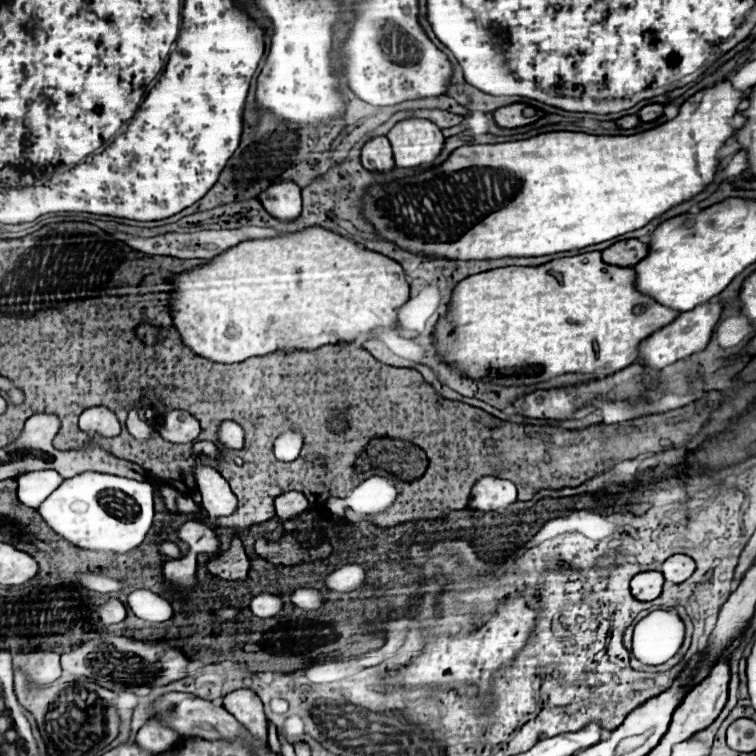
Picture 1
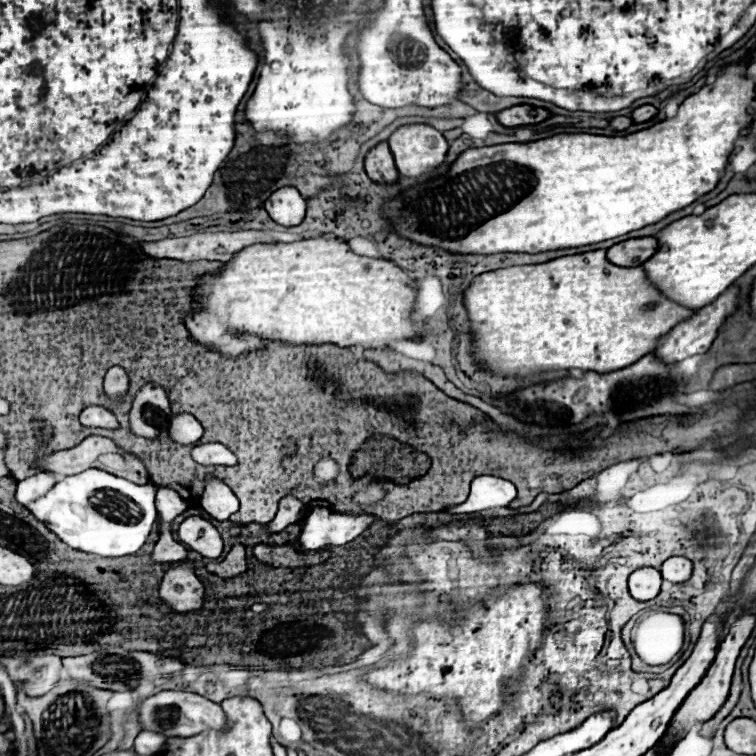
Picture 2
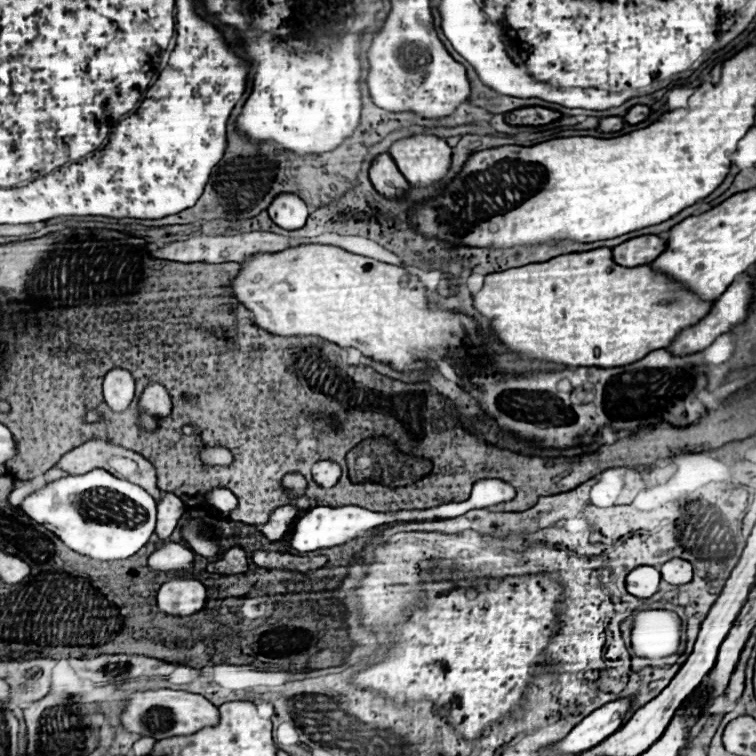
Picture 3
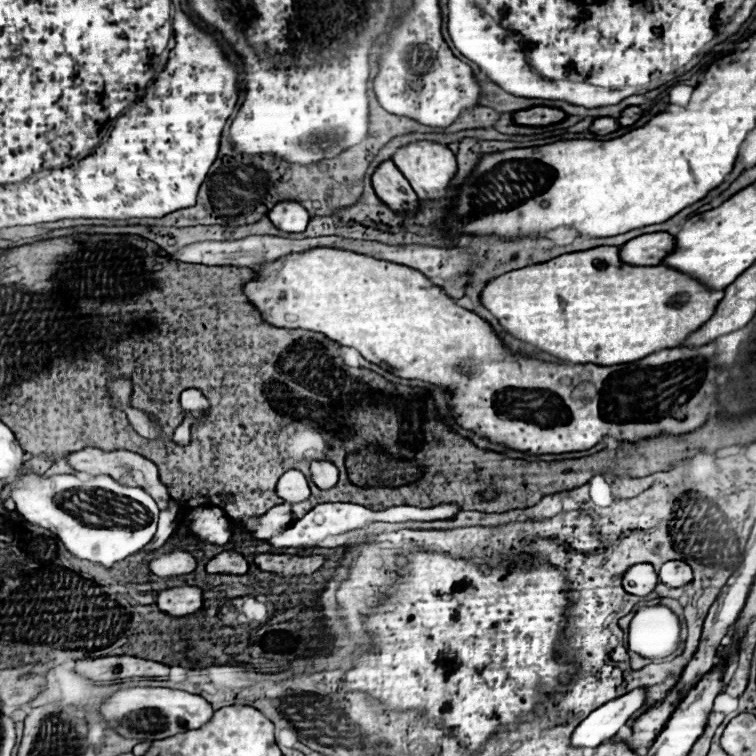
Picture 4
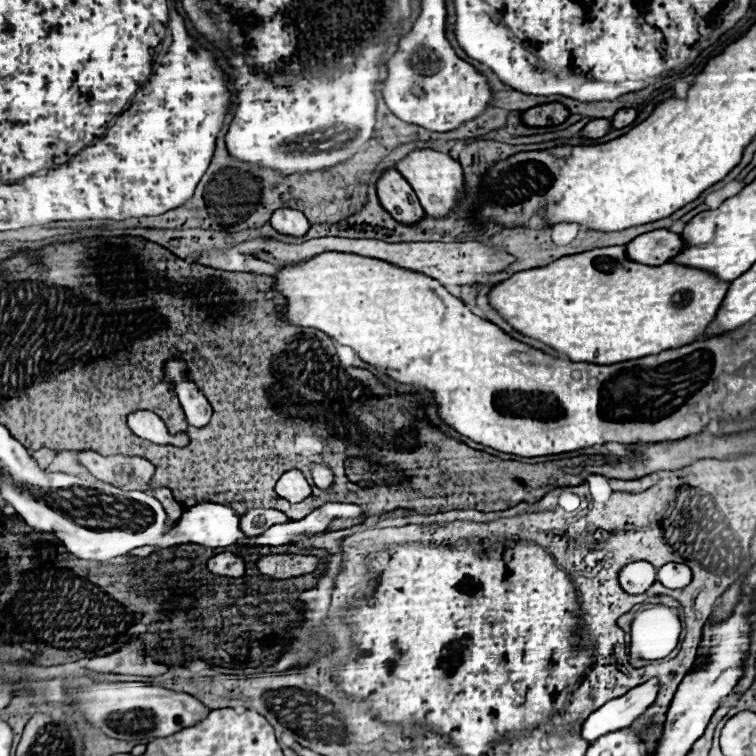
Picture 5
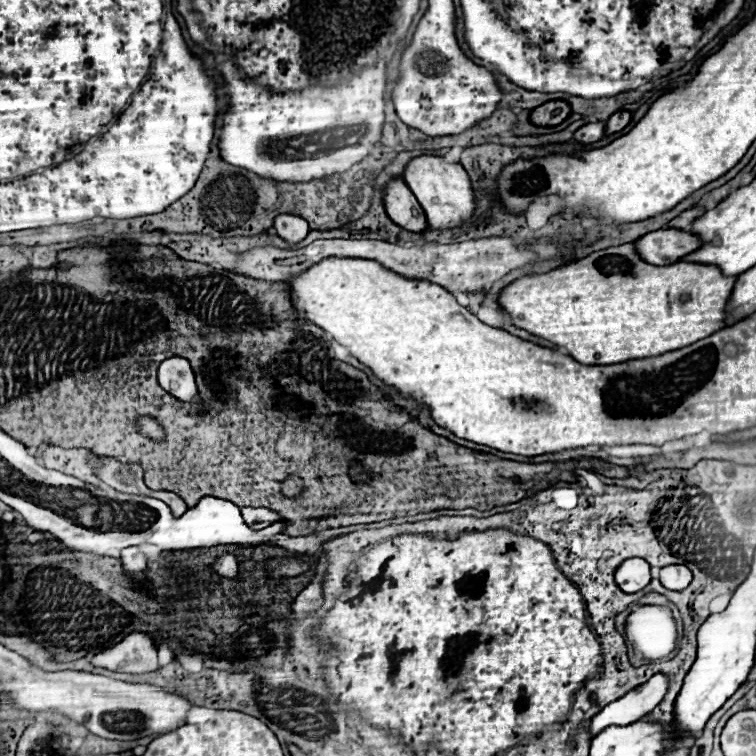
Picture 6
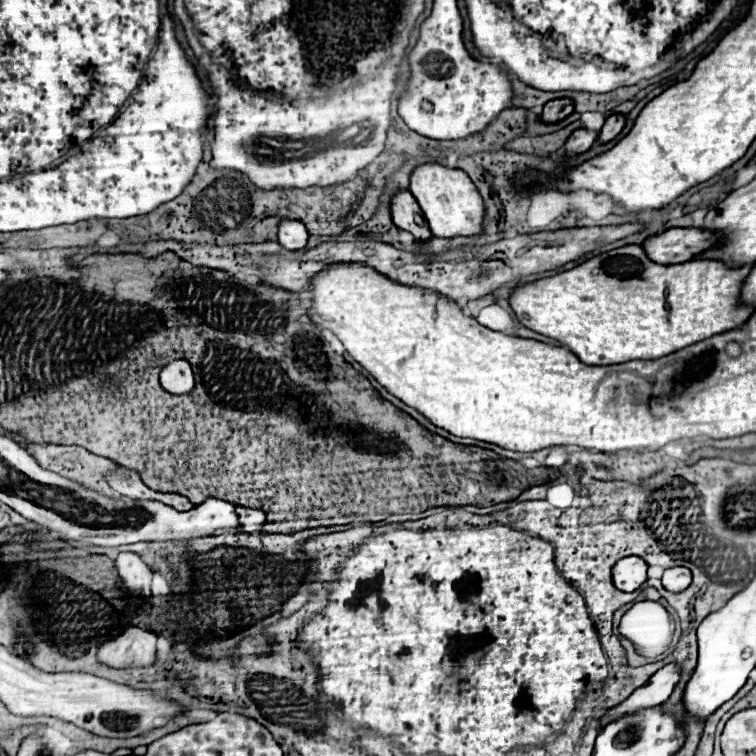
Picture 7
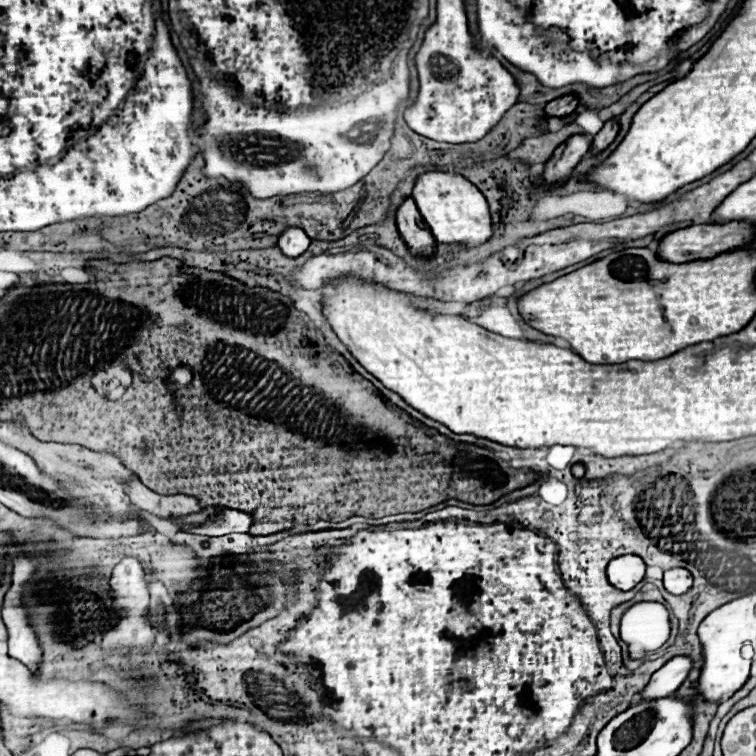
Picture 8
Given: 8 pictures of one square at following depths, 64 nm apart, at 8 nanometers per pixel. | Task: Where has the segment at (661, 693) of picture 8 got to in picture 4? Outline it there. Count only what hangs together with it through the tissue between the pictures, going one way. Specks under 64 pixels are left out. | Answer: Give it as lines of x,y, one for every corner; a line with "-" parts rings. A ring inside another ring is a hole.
644,688
632,690
608,704
596,708
586,720
582,720
570,736
572,748
596,748
604,740
610,740
618,730
638,712
644,704

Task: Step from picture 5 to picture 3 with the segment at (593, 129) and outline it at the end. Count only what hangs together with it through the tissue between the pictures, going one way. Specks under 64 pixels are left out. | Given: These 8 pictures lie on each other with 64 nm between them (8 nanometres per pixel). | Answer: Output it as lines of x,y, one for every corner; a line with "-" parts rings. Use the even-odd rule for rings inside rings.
610,116
610,118
600,120
598,130
600,130
600,132
618,132
618,130
624,128
624,124
626,124
626,122
624,122
622,116

